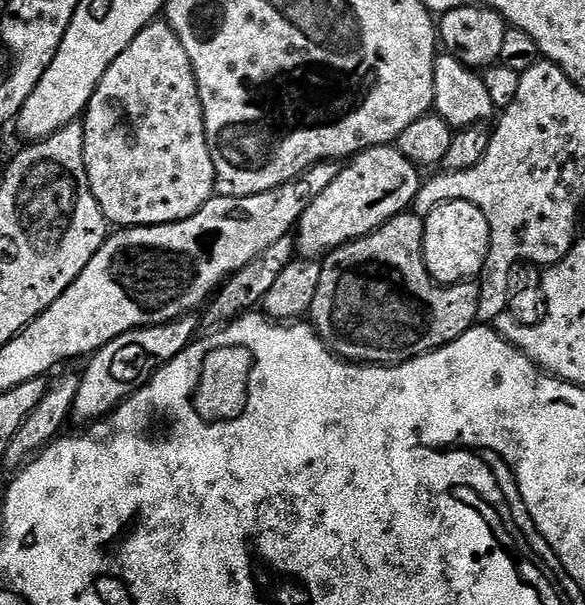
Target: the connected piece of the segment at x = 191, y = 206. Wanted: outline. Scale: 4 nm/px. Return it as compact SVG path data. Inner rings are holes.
M154 20L144 26L135 36L131 44L119 55L107 68L103 80L95 88L91 96L89 106L83 115L85 128L85 174L89 178L89 187L103 212L105 221L117 228L128 228L130 226L162 226L179 220L187 220L203 208L210 198L214 197L217 189L217 177L215 176L215 164L211 160L211 152L207 148L207 136L205 135L205 121L203 120L203 104L199 100L199 88L195 80L195 72L191 68L191 60L187 56L187 48L179 40L179 36L169 27L164 20Z

